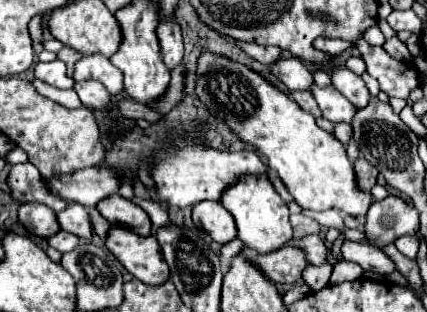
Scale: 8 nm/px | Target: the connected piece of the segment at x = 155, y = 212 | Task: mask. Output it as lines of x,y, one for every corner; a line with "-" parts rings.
134,196
131,201
134,204
141,206
141,208
147,212
152,222
153,232
154,225
157,227
162,227
168,223
168,214
158,203
152,202
152,200
145,200
137,196

